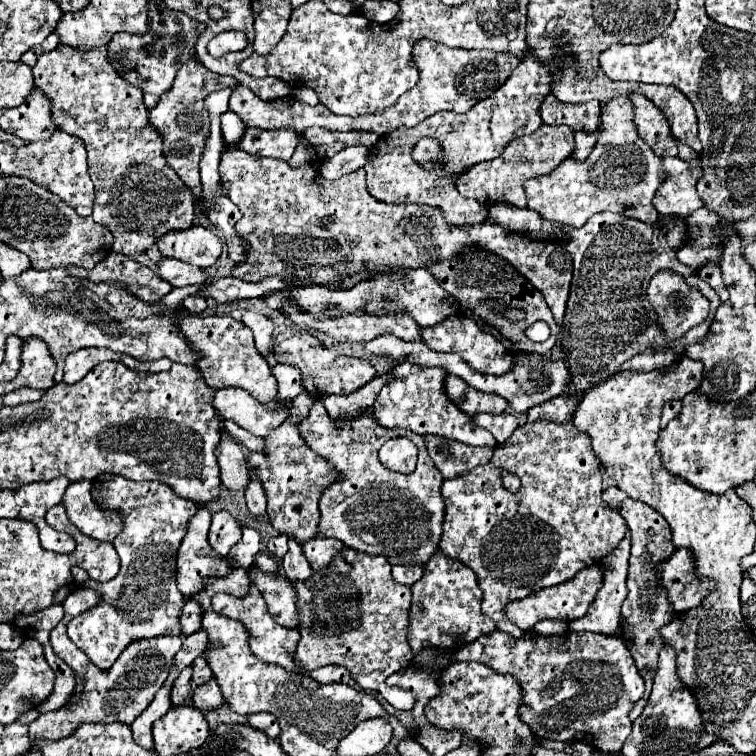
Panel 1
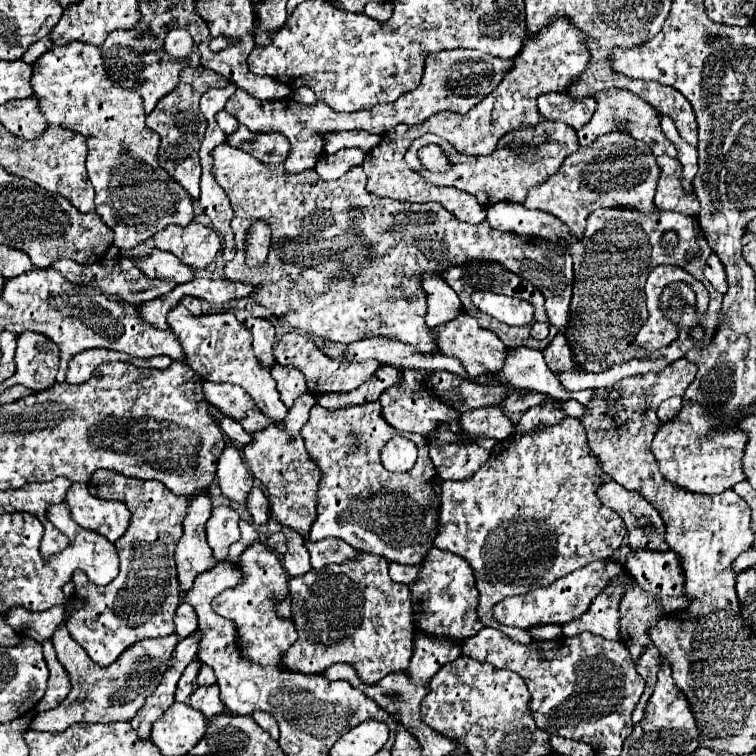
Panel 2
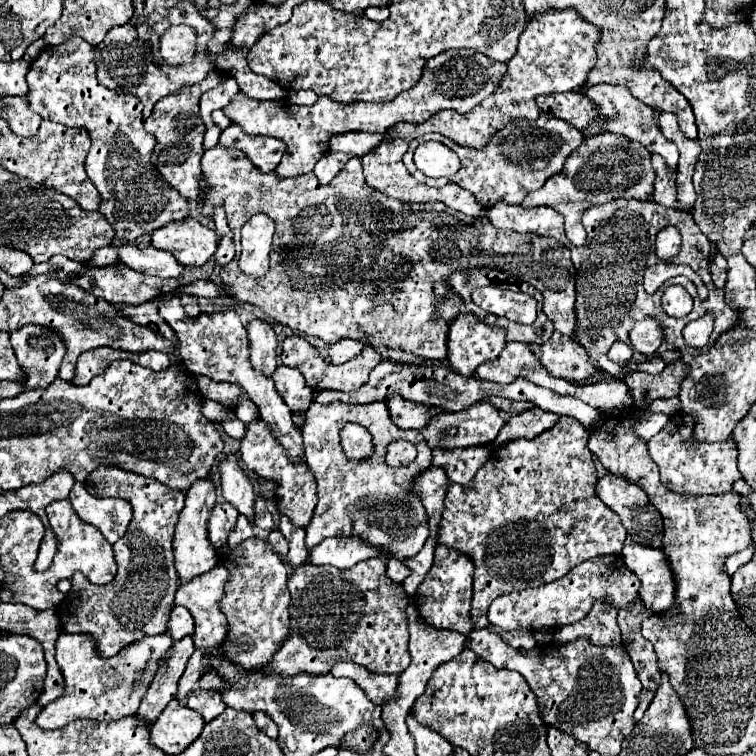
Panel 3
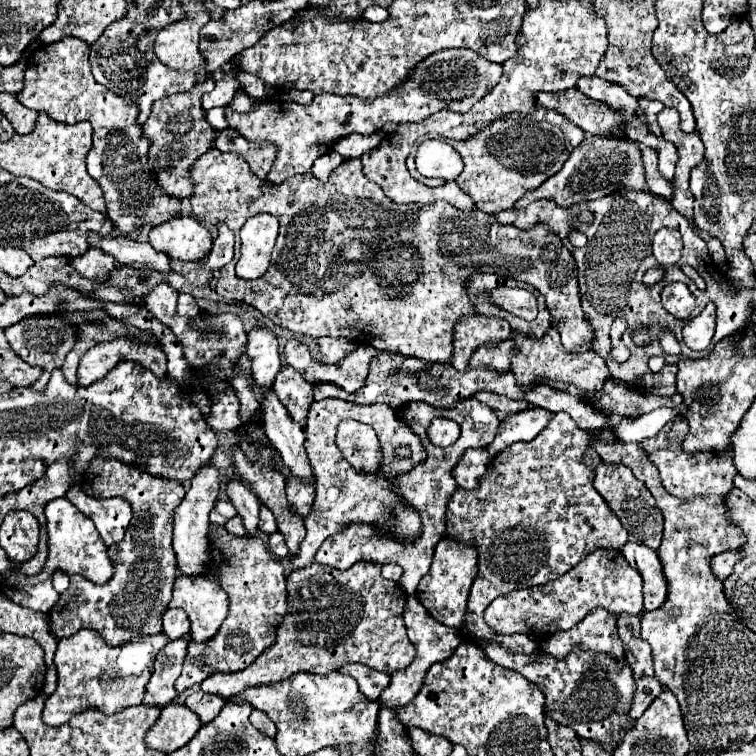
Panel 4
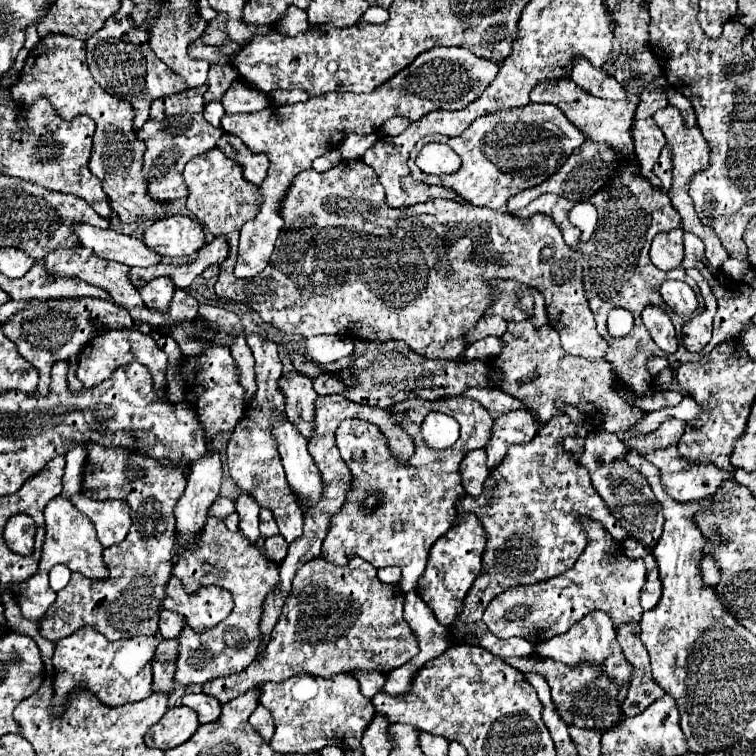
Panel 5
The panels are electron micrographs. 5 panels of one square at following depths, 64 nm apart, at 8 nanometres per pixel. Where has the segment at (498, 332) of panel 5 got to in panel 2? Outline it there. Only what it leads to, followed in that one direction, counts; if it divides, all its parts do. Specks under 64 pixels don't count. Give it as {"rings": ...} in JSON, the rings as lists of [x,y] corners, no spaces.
{"rings":[[[460,312],[452,322],[438,326],[436,328],[436,340],[438,340],[440,352],[446,356],[452,356],[452,358],[458,358],[470,378],[476,378],[488,370],[492,370],[492,372],[500,370],[504,364],[504,358],[506,358],[504,342],[494,332],[482,328],[476,322],[476,318],[472,318],[466,312]]]}

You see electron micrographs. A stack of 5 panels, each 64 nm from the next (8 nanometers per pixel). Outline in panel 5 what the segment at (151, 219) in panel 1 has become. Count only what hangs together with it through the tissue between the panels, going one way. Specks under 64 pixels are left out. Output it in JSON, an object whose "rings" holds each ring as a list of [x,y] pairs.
{"rings":[[[46,34],[40,44],[30,50],[26,64],[20,72],[18,84],[12,86],[12,98],[20,104],[32,104],[40,96],[46,96],[60,116],[70,120],[78,114],[88,114],[96,122],[94,150],[90,156],[90,172],[102,180],[102,188],[110,198],[112,210],[122,222],[136,222],[140,216],[158,216],[164,212],[162,204],[146,194],[146,180],[142,176],[144,144],[136,138],[132,128],[134,110],[126,100],[110,96],[92,78],[86,66],[86,44],[72,36]]]}

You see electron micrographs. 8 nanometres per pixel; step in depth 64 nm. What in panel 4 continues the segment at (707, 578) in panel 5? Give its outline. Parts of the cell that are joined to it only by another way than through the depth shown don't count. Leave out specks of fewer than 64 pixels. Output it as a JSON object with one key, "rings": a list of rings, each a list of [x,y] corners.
{"rings":[[[724,552],[724,554],[716,554],[710,564],[712,564],[712,574],[716,574],[716,580],[724,580],[726,576],[732,574],[732,566],[734,562],[740,558],[738,552]]]}

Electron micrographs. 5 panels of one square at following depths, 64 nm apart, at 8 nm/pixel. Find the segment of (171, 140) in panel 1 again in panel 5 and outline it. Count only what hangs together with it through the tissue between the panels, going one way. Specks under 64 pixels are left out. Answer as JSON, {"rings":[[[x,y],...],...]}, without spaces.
{"rings":[[[204,84],[200,88],[192,88],[186,92],[178,92],[178,94],[154,100],[150,106],[150,118],[138,130],[138,140],[146,144],[142,174],[148,180],[148,196],[152,196],[154,200],[164,202],[164,200],[186,198],[188,190],[182,180],[184,164],[194,156],[216,148],[218,138],[224,134],[220,132],[220,128],[214,128],[202,116],[202,110],[204,110],[202,96],[206,88],[208,86]]]}

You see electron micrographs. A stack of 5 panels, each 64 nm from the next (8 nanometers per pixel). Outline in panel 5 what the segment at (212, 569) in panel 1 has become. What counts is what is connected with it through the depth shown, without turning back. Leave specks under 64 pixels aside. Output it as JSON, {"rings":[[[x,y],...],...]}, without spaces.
{"rings":[[[216,450],[208,452],[192,464],[188,472],[188,484],[174,508],[176,516],[176,532],[186,542],[204,526],[210,504],[218,498],[222,480],[222,464],[220,454]]]}

